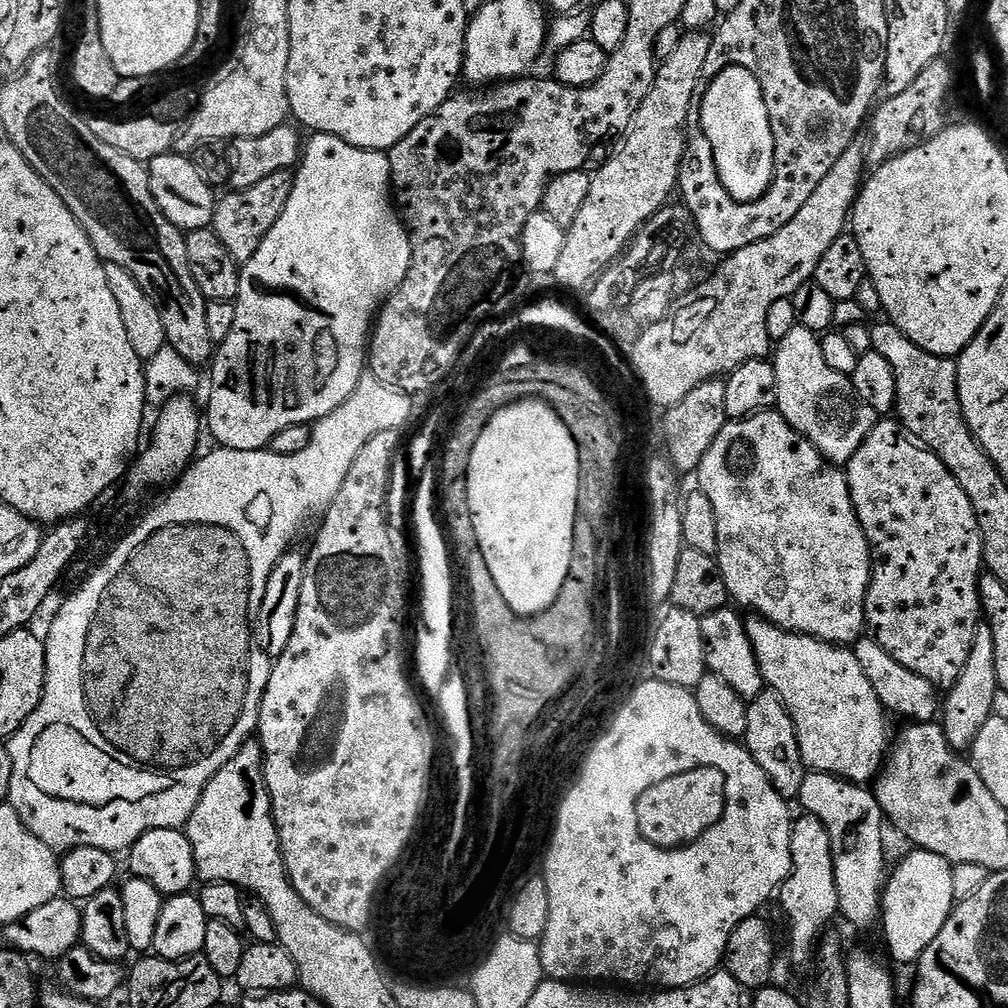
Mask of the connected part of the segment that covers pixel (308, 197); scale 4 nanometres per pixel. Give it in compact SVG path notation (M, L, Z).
M317 132L307 137L302 148L300 163L295 169L294 190L290 194L290 202L286 202L286 210L282 210L282 218L274 222L270 234L258 246L258 254L250 258L240 269L240 285L234 301L236 317L234 330L230 330L230 338L219 345L220 377L213 382L212 397L206 404L206 420L212 423L212 436L221 448L230 450L267 449L272 439L282 430L290 430L290 426L299 424L313 425L317 420L326 418L338 406L342 406L356 392L358 382L366 374L366 357L370 352L370 337L374 321L388 297L393 296L402 286L412 261L412 243L399 211L394 207L394 189L392 187L392 171L387 155L383 152L371 152L358 146L350 146L342 142L342 138L334 138L330 134Z

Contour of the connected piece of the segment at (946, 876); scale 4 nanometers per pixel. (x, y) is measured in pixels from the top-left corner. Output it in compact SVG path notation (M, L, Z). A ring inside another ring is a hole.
M912 850L912 853L897 866L892 872L892 877L887 877L886 883L882 888L882 928L884 924L884 944L888 947L888 952L900 964L915 965L920 959L920 955L938 938L942 926L950 918L952 909L956 907L958 901L954 894L954 874L952 873L953 864L946 858L938 854Z

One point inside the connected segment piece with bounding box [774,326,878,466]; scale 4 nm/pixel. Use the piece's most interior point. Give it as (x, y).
(821, 404)

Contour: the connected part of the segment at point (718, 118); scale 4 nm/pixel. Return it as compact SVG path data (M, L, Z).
M724 68L707 81L700 100L700 125L704 127L706 138L710 138L710 146L714 150L714 162L718 170L718 178L722 186L738 202L745 204L751 200L762 198L774 178L776 151L774 150L774 130L770 126L770 114L766 110L766 98L762 94L762 86L754 74L745 68Z

